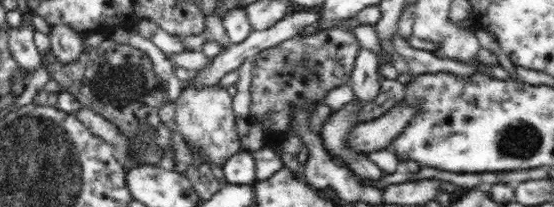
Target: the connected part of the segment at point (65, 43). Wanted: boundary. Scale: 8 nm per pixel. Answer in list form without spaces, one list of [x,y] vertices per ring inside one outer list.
[[[61,23],[50,25],[49,34],[52,54],[60,64],[73,64],[82,54],[85,33],[77,32],[73,27]]]

